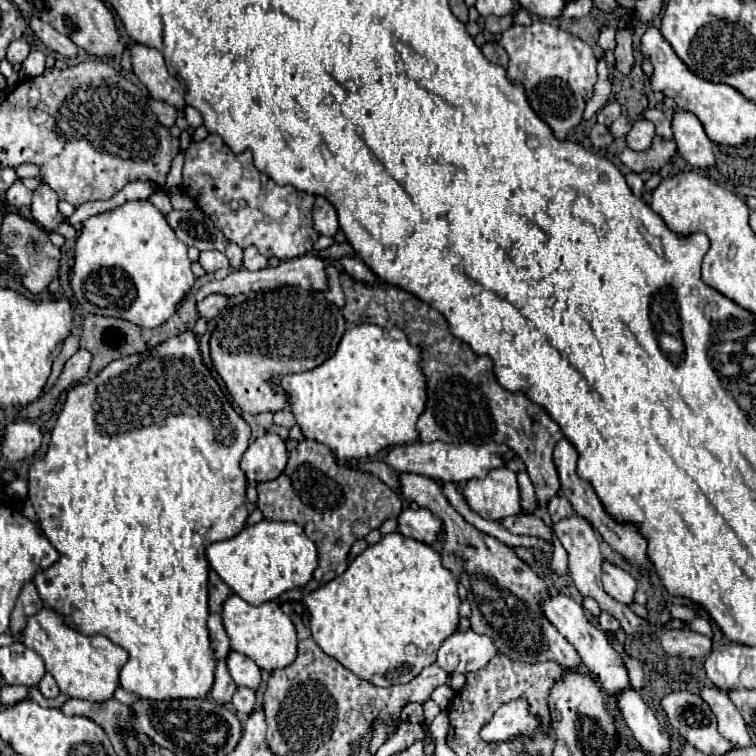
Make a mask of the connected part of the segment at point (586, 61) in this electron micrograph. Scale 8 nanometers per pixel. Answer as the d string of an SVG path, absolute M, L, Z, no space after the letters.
M547 22L511 26L501 34L499 44L509 54L509 80L523 86L535 114L553 130L557 140L565 140L583 120L585 90L593 90L597 82L597 58L593 48L581 38Z

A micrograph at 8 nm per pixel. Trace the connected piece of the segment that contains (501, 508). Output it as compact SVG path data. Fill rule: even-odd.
M495 468L483 480L469 480L463 498L485 520L499 522L505 516L521 514L517 474L509 468Z

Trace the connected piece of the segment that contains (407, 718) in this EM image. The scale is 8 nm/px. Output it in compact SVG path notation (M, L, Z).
M411 702L401 710L401 720L403 722L423 722L423 706L419 702Z

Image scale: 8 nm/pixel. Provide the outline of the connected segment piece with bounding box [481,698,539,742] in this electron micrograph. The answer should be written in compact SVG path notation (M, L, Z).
M519 698L509 704L503 704L495 712L491 722L487 726L483 726L481 736L487 742L501 742L501 740L509 740L511 736L533 732L537 728L537 724L539 722L533 716L529 716L527 702L523 698Z

